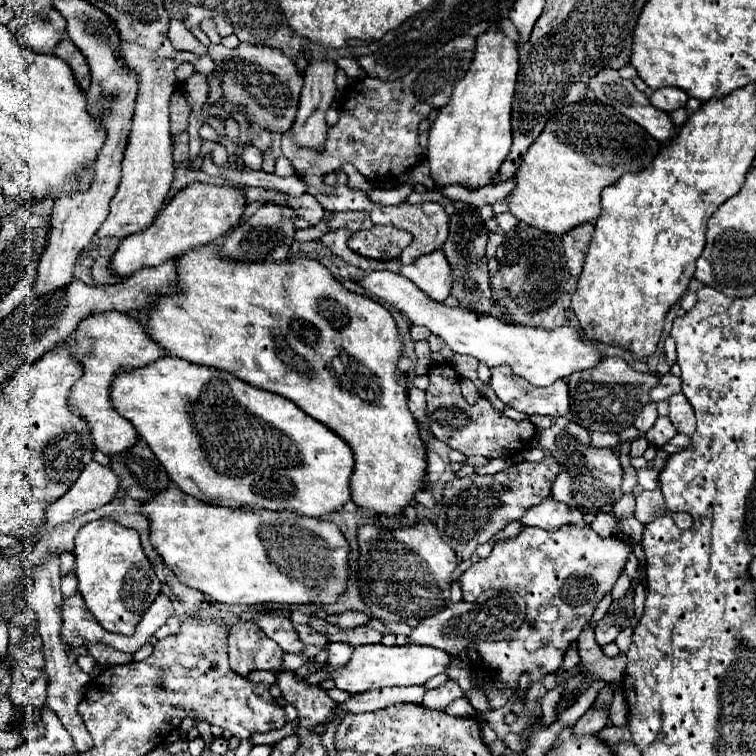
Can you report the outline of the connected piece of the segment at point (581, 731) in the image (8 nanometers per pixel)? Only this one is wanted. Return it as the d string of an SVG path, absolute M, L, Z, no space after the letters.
M590 708L572 728L574 736L584 736L584 734L596 734L608 724L608 712L606 710L594 710Z

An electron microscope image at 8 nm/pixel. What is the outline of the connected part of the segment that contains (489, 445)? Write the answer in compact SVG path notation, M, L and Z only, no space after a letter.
M432 364L428 376L430 386L426 390L426 414L430 420L430 430L438 440L446 442L450 448L466 456L482 454L486 458L506 458L524 452L532 444L536 436L536 426L530 420L510 420L500 410L496 410L486 398L480 398L476 404L468 404L460 392L460 380L450 364Z

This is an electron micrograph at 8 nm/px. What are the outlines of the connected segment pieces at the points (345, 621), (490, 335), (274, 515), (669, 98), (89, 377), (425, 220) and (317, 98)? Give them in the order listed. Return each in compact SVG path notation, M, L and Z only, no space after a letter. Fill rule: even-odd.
M344 612L344 614L332 614L326 618L328 624L338 626L342 630L364 626L368 620L370 620L370 614L364 614L364 612Z
M370 270L364 272L362 278L356 280L360 288L364 288L374 298L390 302L394 308L404 312L412 324L426 326L432 334L440 336L454 352L470 354L484 362L488 368L508 364L512 372L530 380L534 386L548 386L554 380L568 378L572 372L586 370L598 364L602 358L594 346L584 344L576 330L570 326L562 326L556 330L532 328L532 326L512 326L504 324L494 316L480 316L466 308L450 308L442 302L430 300L422 290L418 290L408 278L390 270Z
M172 486L168 490L164 490L162 494L154 496L150 502L144 504L142 508L144 516L150 518L152 522L152 532L150 532L150 540L156 548L156 552L162 556L162 560L166 562L166 566L178 576L180 582L204 592L206 596L210 596L212 602L222 602L222 604L264 604L264 602L276 602L276 604L334 604L344 592L346 592L346 584L348 584L348 560L350 560L350 546L348 540L344 538L344 534L340 532L340 528L332 522L326 520L316 520L316 518L306 518L306 516L298 516L296 512L270 512L270 510L234 510L234 508L224 508L224 506L212 506L212 504L204 504L200 500L196 500L194 496L184 494L180 488ZM310 552L314 554L316 562L310 562L308 556Z
M658 88L650 96L650 102L664 110L664 112L674 112L678 108L684 108L688 102L688 94L682 88Z
M102 312L102 314L92 314L92 316L84 318L84 322L76 328L72 354L84 366L84 376L72 386L72 392L70 392L68 402L70 402L72 412L76 412L78 416L84 416L88 420L92 440L98 450L102 450L108 456L112 456L116 452L126 452L128 448L132 448L132 444L136 444L136 440L140 436L138 436L136 428L124 416L120 416L116 412L116 408L112 408L110 384L118 372L136 370L136 368L142 368L142 366L162 358L166 354L164 348L160 348L146 334L144 326L138 320L130 318L128 314Z
M310 190L310 194L314 194L318 198L318 202L324 206L324 210L364 210L368 212L368 216L372 218L374 224L388 224L388 226L396 226L396 228L404 228L406 232L412 234L412 244L400 254L400 260L404 264L412 264L418 256L422 254L430 254L438 248L442 248L442 244L446 242L448 236L448 214L444 212L444 206L436 204L436 202L426 202L426 204L418 204L418 206L410 206L410 204L398 204L398 206L378 206L374 204L366 192L358 190L358 200L334 200L332 196L322 196L316 190Z
M312 60L304 72L304 88L300 94L300 104L296 112L296 120L290 128L292 140L300 148L324 148L326 136L328 136L328 124L326 124L326 110L334 102L336 94L336 84L334 84L334 74L336 74L336 64L330 60Z

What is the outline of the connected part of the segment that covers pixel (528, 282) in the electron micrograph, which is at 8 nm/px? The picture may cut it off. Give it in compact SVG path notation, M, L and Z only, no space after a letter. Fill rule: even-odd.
M520 222L520 228L506 232L504 242L498 246L496 258L500 260L504 286L510 290L516 302L524 306L528 312L550 306L556 300L556 296L560 296L564 280L570 276L566 270L562 238L556 234L542 232L522 222Z

